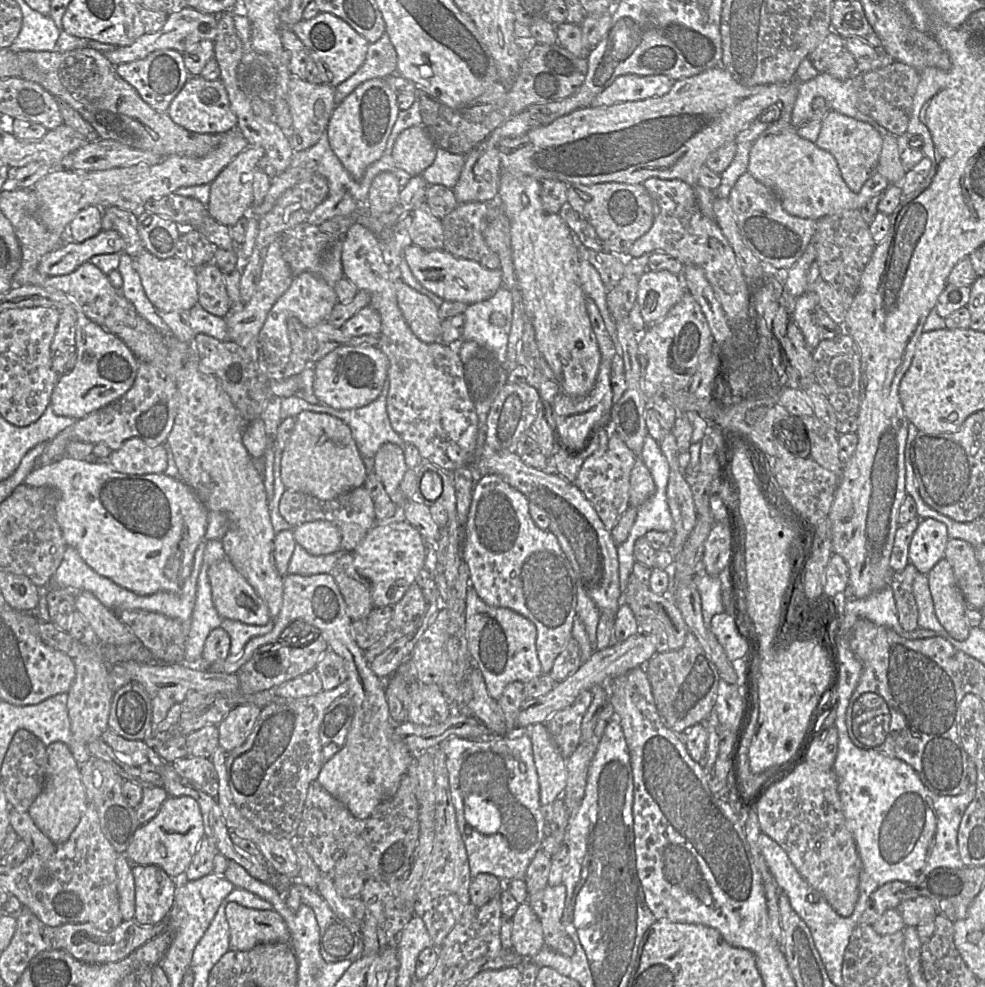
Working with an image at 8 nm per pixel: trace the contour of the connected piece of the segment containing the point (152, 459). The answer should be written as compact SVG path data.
M130 438L108 457L112 467L125 474L159 474L167 467L167 452L163 444L150 447L139 438Z

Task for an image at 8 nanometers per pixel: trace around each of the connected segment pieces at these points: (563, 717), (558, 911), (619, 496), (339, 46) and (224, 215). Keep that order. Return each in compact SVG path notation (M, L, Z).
M584 690L573 704L554 713L545 722L549 733L566 759L581 743L582 721L592 701L592 691Z
M562 883L548 885L537 893L529 894L524 903L531 906L542 924L545 946L571 957L575 953L575 944L562 923L565 901L566 886Z
M611 432L605 452L595 452L588 457L574 481L592 503L607 530L611 531L629 506L630 475L637 456L624 441Z
M320 12L310 20L302 19L291 29L322 72L323 84L336 88L350 78L366 59L369 42L344 20L331 13Z
M249 146L239 153L211 183L210 197L206 204L209 215L219 223L232 227L240 218L248 215L253 206L253 176L258 161L265 155L260 146Z

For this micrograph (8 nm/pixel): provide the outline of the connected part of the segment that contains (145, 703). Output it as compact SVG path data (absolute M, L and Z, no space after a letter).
M135 681L114 693L109 728L129 740L145 740L152 735L153 708L143 686Z

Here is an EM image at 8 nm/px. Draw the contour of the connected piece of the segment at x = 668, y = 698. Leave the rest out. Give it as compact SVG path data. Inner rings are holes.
M688 631L682 648L675 651L659 651L644 667L656 708L666 727L676 734L684 734L697 723L705 725L714 711L720 675L693 632Z

